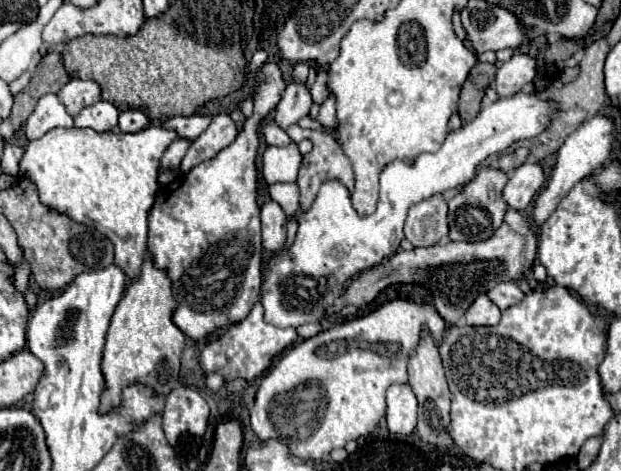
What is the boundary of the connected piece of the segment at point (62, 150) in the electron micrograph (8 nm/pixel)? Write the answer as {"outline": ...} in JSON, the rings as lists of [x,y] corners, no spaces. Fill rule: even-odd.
{"outline":[[[151,121],[145,129],[137,133],[97,133],[93,129],[81,127],[57,127],[25,147],[25,153],[19,161],[19,175],[35,183],[39,199],[45,207],[55,213],[67,215],[73,221],[95,227],[105,237],[109,237],[109,241],[115,245],[115,265],[121,267],[129,279],[137,279],[139,267],[147,253],[147,217],[155,203],[157,169],[161,165],[163,153],[177,139],[177,131],[163,127],[159,121]]]}

